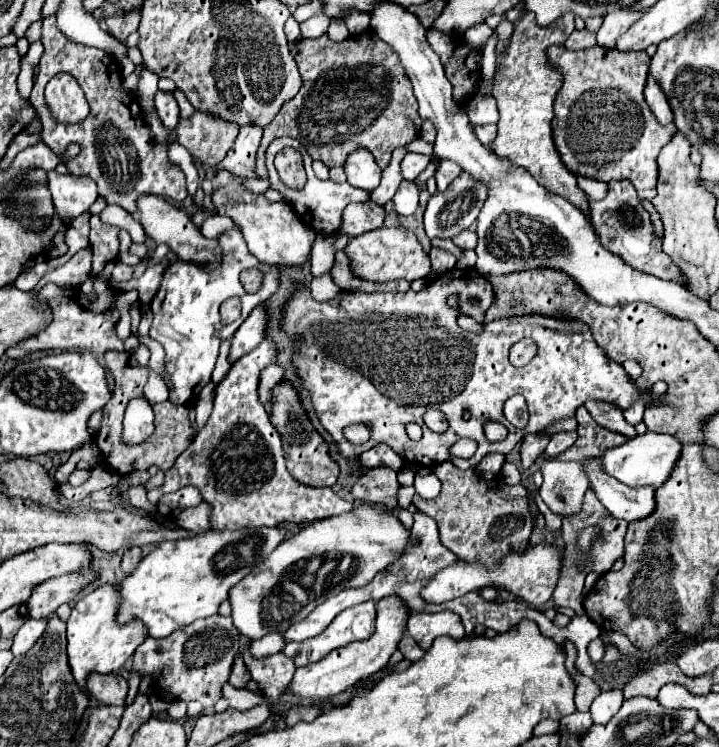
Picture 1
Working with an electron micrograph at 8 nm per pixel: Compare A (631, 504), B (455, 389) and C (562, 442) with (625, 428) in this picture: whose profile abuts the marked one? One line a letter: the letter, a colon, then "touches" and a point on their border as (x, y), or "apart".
A: apart
B: touches (606, 401)
C: apart

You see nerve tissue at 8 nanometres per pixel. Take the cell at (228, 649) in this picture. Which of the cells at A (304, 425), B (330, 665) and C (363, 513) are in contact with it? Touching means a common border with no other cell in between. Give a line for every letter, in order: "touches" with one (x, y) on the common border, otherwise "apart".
A: apart
B: apart
C: touches (234, 624)

